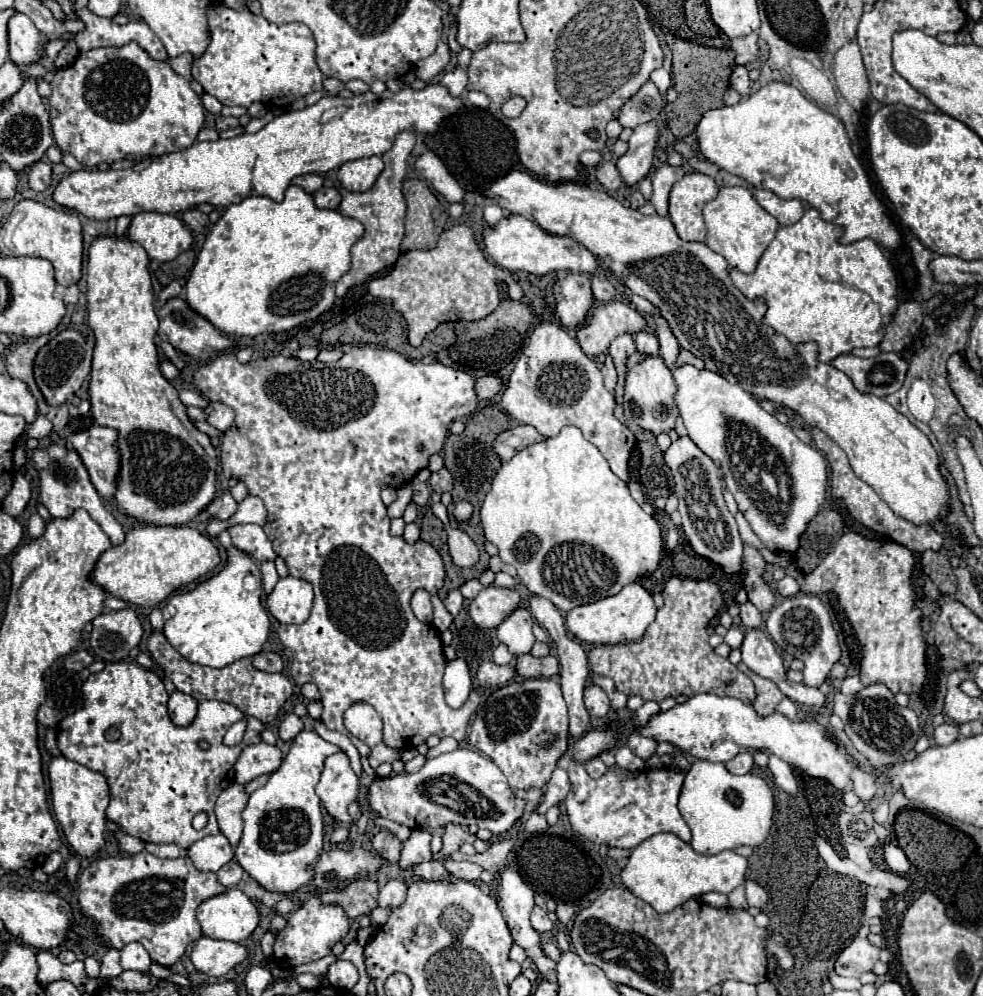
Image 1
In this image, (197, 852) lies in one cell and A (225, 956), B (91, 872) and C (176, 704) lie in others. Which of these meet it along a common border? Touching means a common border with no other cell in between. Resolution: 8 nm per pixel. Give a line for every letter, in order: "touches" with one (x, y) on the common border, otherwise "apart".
A: apart
B: touches (196, 867)
C: apart

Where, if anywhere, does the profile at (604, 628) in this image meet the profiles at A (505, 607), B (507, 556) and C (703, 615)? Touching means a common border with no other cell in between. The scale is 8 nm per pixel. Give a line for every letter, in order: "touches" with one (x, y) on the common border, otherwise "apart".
A: apart
B: touches (601, 597)
C: touches (628, 642)

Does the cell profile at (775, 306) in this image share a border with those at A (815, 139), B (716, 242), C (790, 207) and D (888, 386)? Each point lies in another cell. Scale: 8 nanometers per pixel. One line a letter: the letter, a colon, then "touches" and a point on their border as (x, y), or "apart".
A: touches (843, 230)
B: touches (760, 257)
C: touches (795, 221)
D: touches (839, 355)

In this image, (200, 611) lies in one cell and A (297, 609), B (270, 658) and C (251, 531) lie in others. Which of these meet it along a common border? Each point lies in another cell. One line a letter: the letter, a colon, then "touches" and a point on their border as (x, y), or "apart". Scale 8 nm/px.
A: touches (264, 605)
B: touches (257, 653)
C: touches (240, 550)

